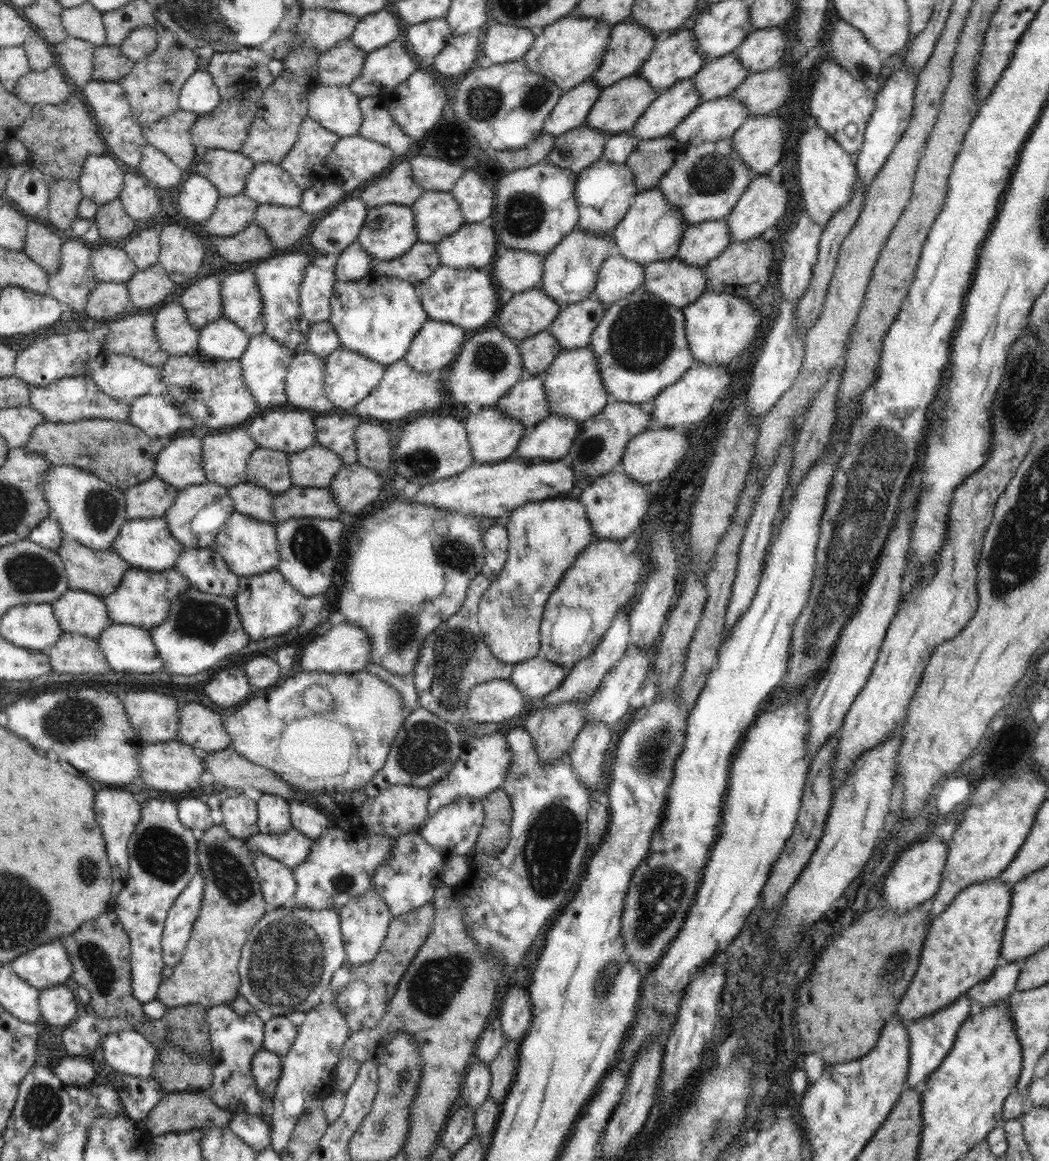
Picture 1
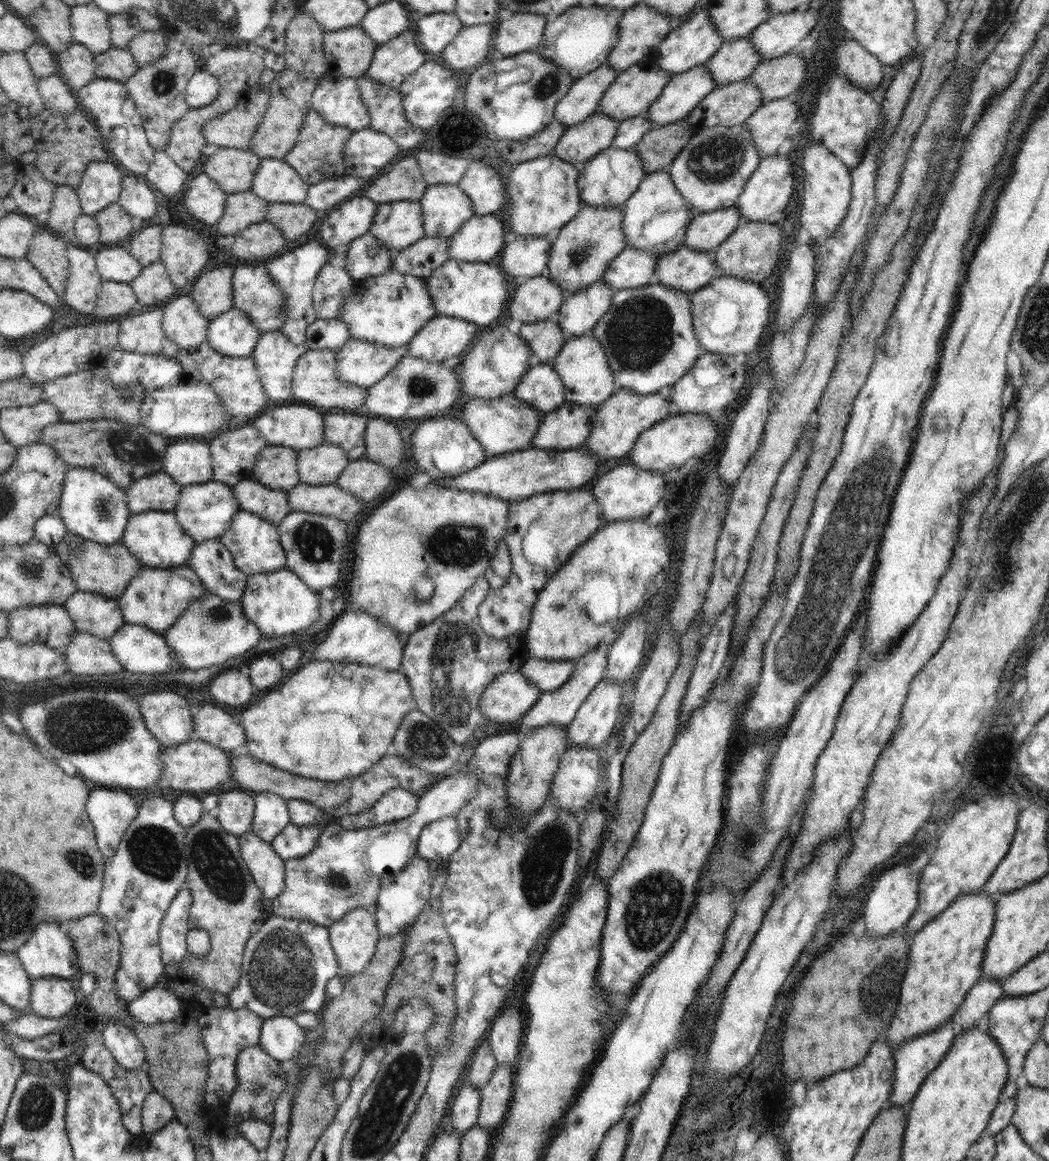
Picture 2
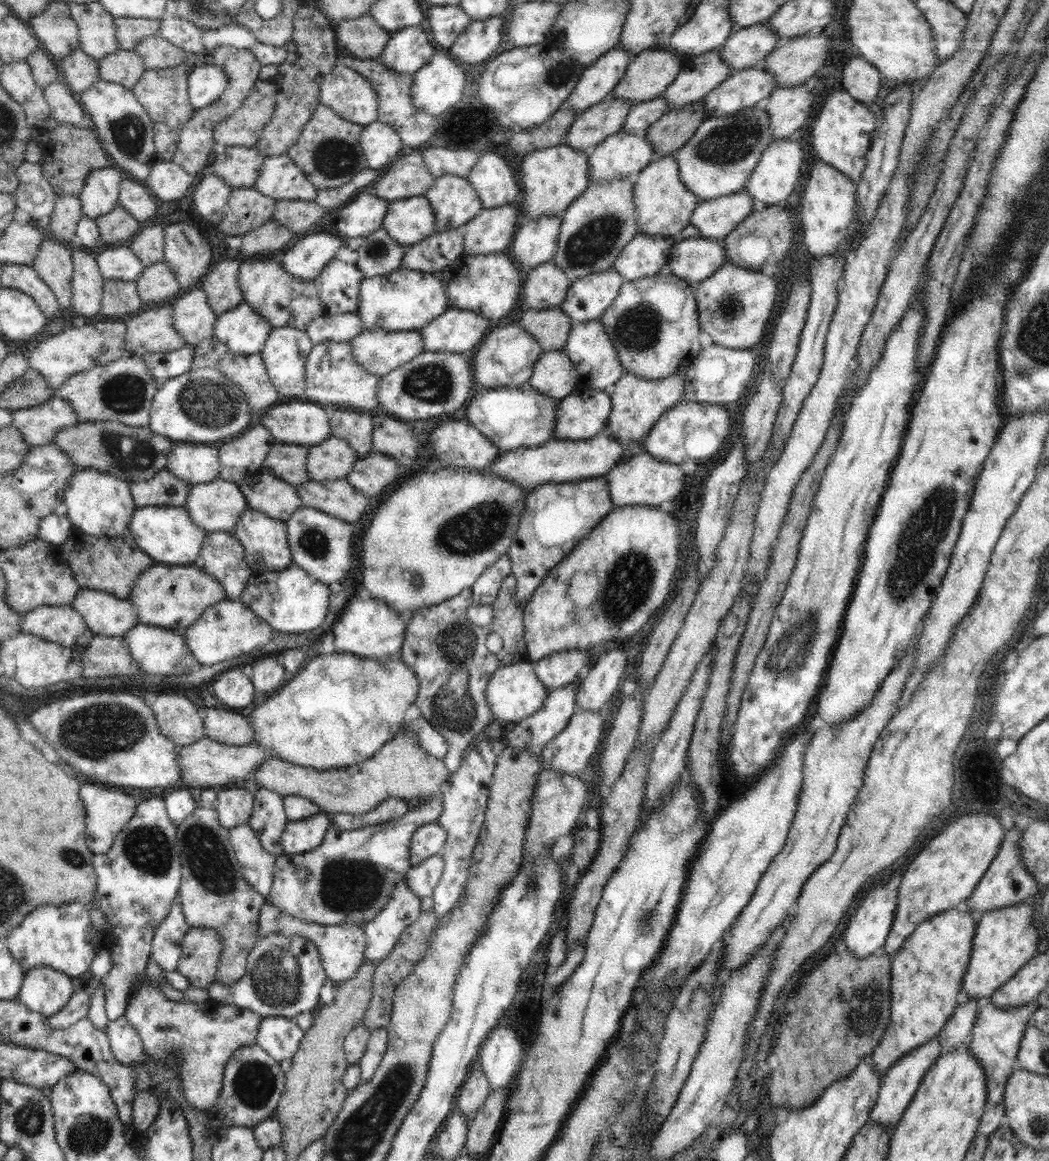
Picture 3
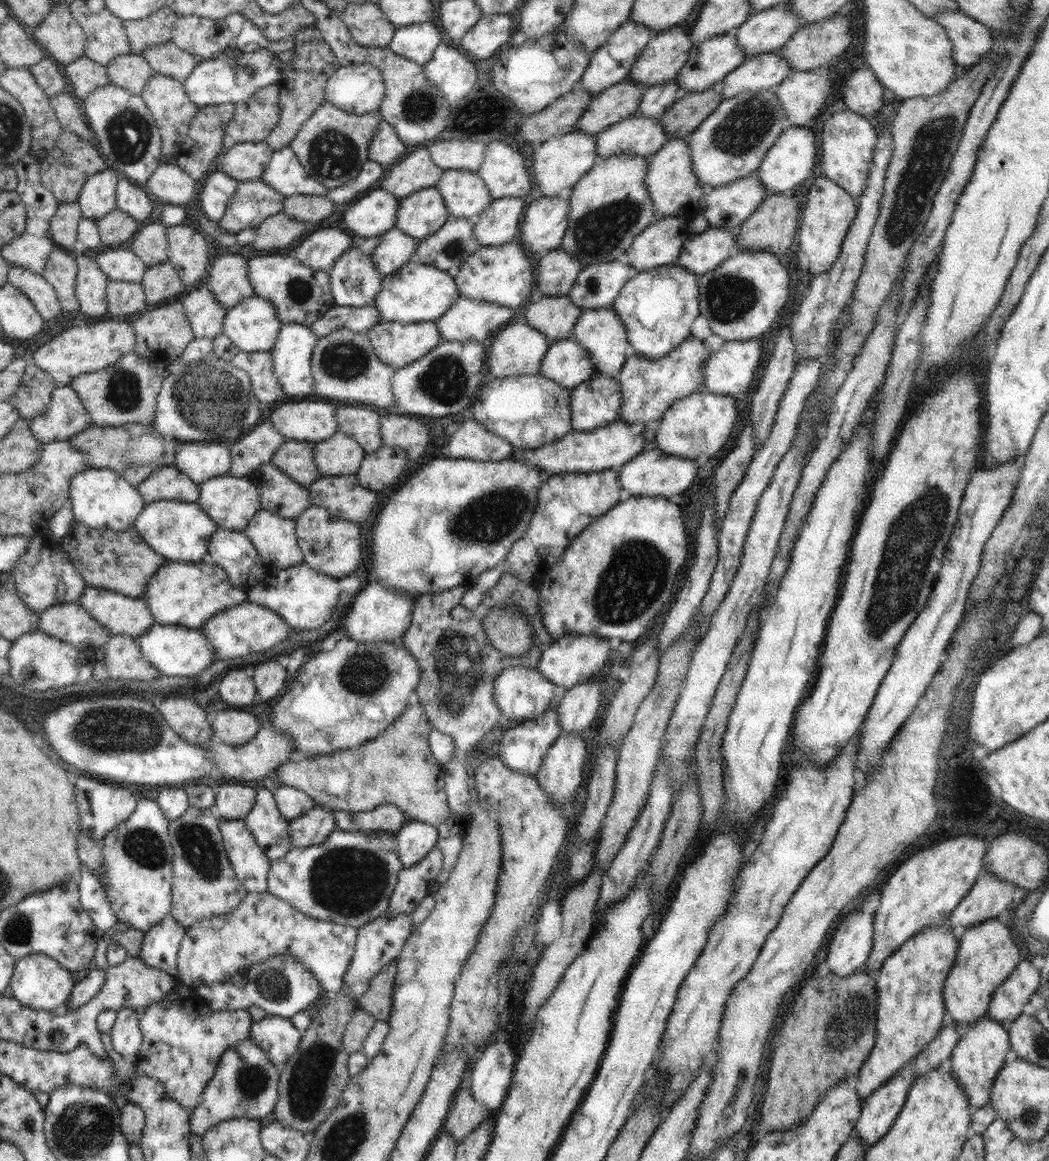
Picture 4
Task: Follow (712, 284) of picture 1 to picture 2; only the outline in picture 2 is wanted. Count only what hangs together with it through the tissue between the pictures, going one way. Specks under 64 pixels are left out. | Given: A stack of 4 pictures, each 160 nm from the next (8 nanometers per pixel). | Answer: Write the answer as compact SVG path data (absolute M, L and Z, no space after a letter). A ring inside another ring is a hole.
M775 219L752 222L742 220L734 229L733 234L718 247L714 266L721 272L721 276L732 276L738 280L762 283L769 277L782 250L782 232Z

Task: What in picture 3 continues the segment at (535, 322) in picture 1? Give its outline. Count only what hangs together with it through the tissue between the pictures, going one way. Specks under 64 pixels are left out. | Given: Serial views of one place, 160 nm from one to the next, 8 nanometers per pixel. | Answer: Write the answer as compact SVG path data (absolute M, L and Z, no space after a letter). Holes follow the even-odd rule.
M550 260L542 266L534 266L528 272L520 292L524 308L548 310L565 302L571 283L566 279L564 271L554 264L555 262Z

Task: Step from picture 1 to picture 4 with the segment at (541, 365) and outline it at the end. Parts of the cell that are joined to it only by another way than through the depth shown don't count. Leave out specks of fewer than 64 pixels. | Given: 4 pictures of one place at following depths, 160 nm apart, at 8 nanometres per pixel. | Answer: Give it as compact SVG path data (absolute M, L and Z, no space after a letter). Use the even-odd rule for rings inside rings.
M535 296L526 303L525 322L551 344L573 338L572 331L580 314L581 310L567 296Z

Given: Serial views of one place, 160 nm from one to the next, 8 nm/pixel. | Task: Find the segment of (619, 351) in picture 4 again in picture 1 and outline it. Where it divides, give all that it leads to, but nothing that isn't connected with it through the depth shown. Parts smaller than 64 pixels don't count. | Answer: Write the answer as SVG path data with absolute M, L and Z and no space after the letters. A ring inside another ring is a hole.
M590 347L561 349L541 376L546 389L550 416L574 419L580 424L600 414L606 404L611 402L610 394L602 384L594 351Z

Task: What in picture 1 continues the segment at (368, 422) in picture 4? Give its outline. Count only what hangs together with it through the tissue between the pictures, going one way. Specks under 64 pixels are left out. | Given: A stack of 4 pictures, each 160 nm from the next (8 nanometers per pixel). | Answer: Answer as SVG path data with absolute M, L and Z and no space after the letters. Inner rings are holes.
M317 414L315 420L316 444L333 450L344 465L357 462L357 446L354 440L355 430L360 422L353 416L339 416L338 414Z

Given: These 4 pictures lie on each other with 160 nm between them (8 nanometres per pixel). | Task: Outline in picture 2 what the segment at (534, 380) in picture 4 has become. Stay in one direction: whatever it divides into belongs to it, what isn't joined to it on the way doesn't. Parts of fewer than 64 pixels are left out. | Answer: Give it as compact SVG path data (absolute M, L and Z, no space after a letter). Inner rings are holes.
M513 394L506 395L504 397L489 398L486 400L483 398L471 398L466 403L464 408L464 416L462 420L465 425L471 430L474 438L478 439L478 442L482 445L482 448L488 452L489 456L501 455L504 453L514 452L516 450L526 450L533 446L533 438L536 436L539 424L541 424L542 415L539 415L530 404L518 400Z

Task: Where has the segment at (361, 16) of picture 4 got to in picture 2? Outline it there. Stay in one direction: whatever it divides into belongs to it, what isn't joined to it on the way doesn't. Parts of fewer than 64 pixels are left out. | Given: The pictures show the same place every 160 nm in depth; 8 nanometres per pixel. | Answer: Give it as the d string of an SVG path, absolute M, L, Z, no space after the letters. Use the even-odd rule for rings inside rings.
M358 25L326 31L323 47L330 64L330 72L356 80L367 74L378 44Z

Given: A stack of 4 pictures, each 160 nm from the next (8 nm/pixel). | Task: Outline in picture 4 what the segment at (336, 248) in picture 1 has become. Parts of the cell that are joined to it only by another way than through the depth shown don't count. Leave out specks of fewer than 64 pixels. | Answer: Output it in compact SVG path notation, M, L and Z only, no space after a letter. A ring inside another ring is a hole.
M384 189L372 190L348 204L344 222L360 237L380 236L395 227L399 199Z

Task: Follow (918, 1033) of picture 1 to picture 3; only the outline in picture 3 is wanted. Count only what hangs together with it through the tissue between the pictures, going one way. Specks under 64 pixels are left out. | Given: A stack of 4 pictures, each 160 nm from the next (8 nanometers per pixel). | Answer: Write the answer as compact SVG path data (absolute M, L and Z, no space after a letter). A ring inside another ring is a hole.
M933 1037L926 1044L910 1051L908 1054L899 1058L888 1070L885 1071L882 1077L878 1098L875 1105L869 1114L869 1120L882 1126L894 1128L894 1125L901 1119L906 1107L910 1104L922 1078L926 1071L932 1066L937 1058L942 1054L938 1038Z

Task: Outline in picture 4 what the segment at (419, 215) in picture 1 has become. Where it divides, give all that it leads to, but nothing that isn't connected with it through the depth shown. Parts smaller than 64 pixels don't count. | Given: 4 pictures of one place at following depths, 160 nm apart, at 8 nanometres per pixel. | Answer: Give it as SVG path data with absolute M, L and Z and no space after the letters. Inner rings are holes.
M443 170L438 184L435 184L438 192L442 195L449 214L458 218L474 220L491 203L493 198L486 183L471 170Z

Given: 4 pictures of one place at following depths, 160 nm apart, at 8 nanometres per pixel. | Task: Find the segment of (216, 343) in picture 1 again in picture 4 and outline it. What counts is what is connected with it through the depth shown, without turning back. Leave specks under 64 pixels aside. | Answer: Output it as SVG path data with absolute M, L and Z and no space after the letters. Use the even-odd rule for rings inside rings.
M255 295L227 310L223 334L244 352L271 351L281 325L274 306Z

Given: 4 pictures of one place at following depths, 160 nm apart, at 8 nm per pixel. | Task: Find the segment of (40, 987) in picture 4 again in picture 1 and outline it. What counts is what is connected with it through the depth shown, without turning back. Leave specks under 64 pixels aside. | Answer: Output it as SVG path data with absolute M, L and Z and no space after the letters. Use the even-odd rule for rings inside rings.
M56 985L39 991L39 1009L43 1024L61 1029L76 1018L78 999L64 985Z

